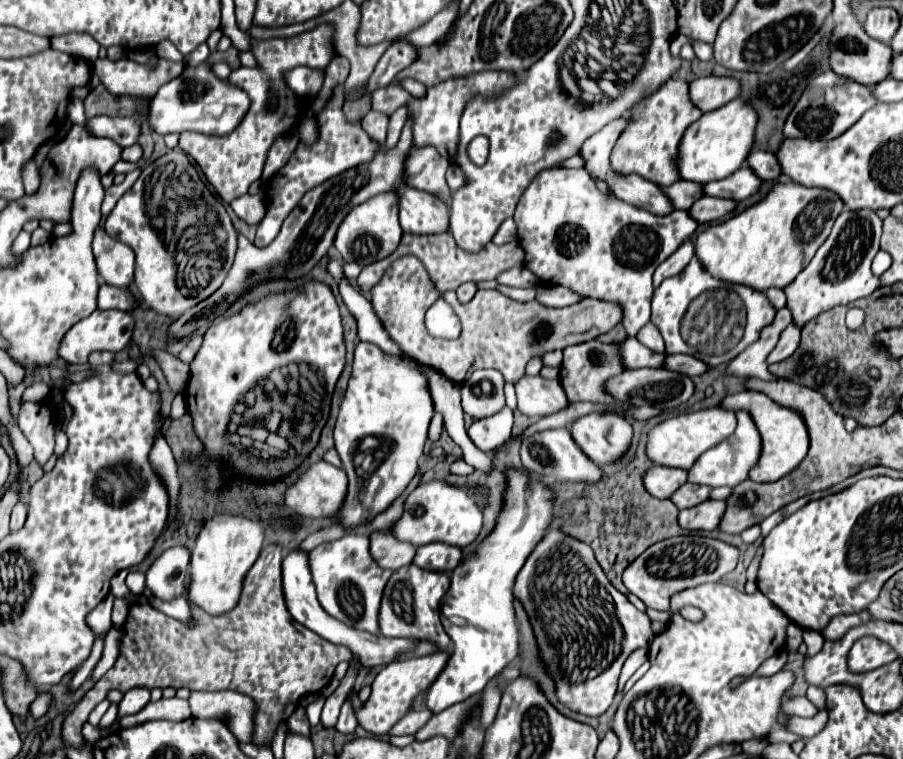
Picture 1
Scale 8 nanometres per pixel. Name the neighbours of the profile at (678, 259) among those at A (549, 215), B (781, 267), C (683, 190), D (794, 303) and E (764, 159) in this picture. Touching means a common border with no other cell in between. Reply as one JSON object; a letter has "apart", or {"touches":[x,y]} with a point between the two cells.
{"A":{"touches":[664,260]},"B":{"touches":[693,250]},"C":"apart","D":"apart","E":"apart"}

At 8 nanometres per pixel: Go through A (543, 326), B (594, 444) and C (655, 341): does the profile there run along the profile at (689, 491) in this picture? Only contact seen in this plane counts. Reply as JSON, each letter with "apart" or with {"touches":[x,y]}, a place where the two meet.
{"A":"apart","B":"apart","C":"apart"}

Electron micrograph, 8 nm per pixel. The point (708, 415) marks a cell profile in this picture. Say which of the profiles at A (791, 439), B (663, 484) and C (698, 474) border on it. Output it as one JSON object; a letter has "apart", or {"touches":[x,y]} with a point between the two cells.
{"A":{"touches":[726,408]},"B":{"touches":[671,466]},"C":{"touches":[717,443]}}

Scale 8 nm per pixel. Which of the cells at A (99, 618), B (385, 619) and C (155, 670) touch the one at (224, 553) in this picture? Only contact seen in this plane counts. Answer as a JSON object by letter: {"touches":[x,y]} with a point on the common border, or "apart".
{"A":"apart","B":"apart","C":{"touches":[239,597]}}

